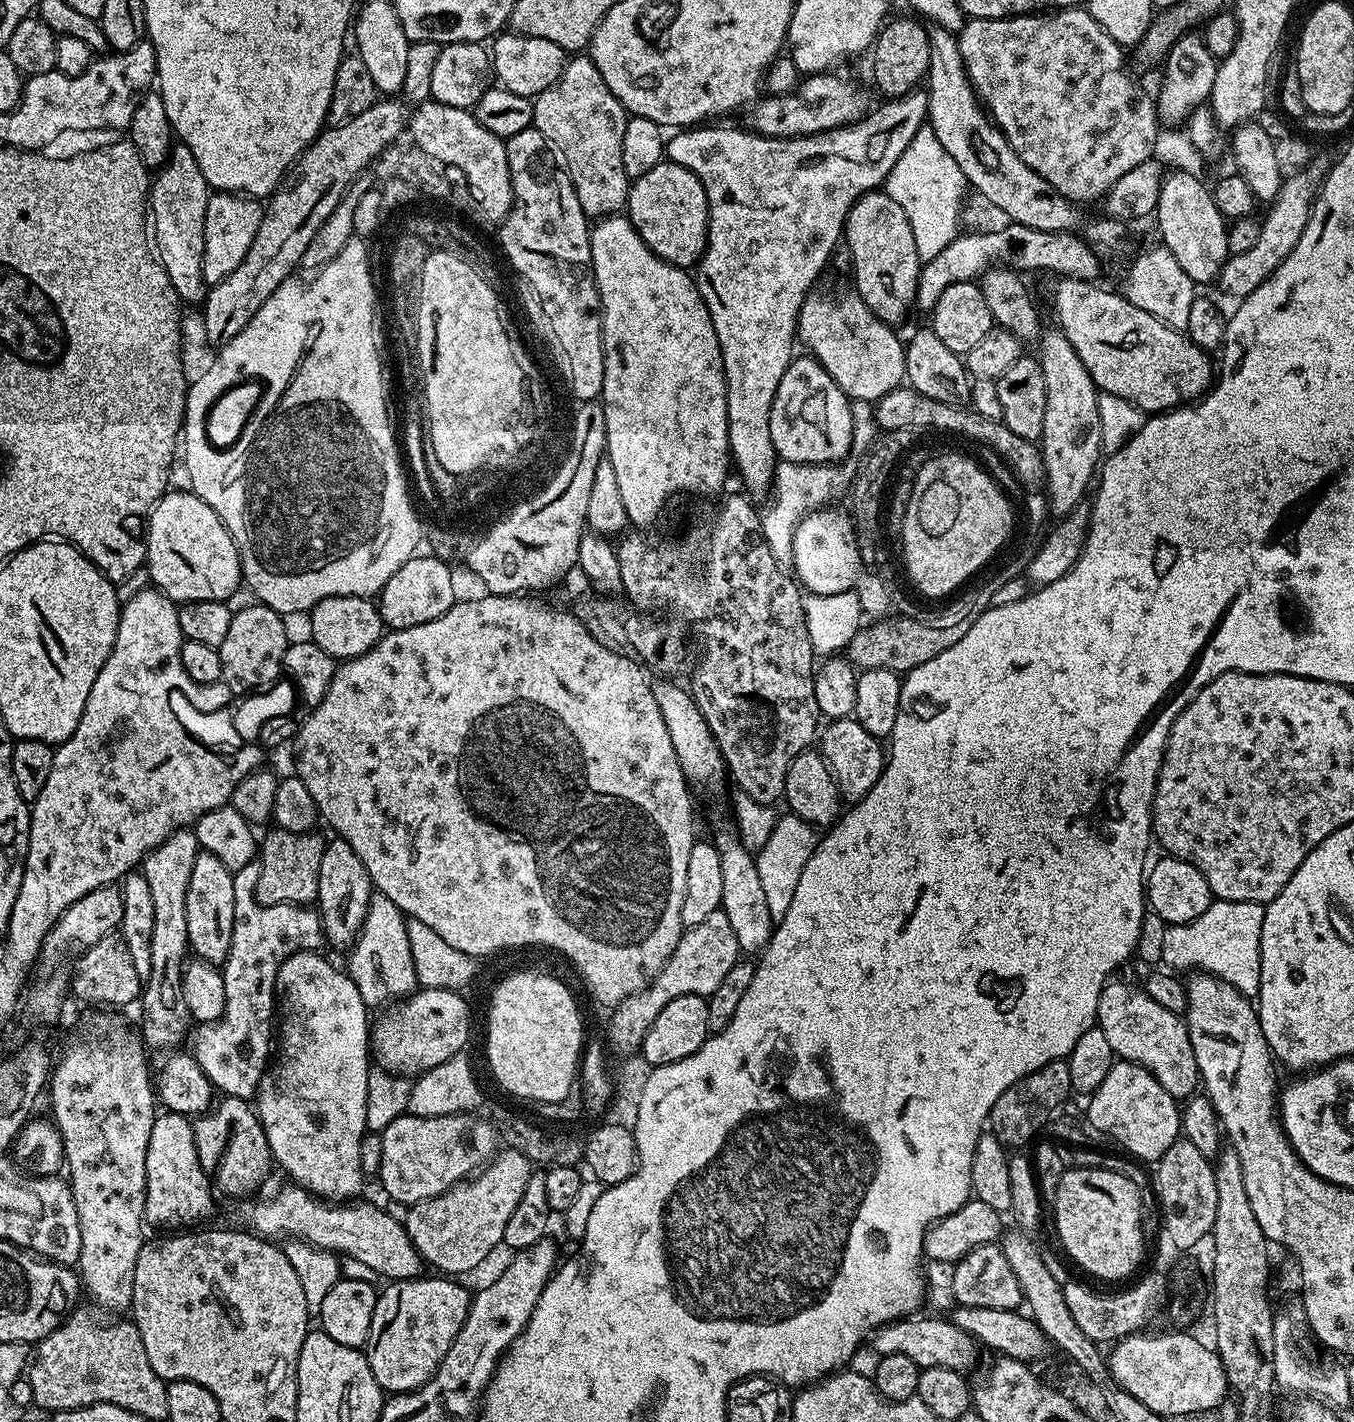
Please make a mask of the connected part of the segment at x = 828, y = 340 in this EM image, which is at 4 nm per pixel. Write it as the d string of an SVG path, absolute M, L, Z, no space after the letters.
M819 290L809 292L802 302L796 335L799 343L805 344L807 351L815 356L816 361L838 382L838 386L847 394L849 401L880 400L895 388L905 383L903 339L896 337L897 329L882 322L862 302L855 291L828 292L823 296Z

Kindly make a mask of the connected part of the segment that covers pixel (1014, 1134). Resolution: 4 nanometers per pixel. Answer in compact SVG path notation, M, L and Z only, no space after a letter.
M1067 1059L1055 1060L1026 1074L1021 1080L1014 1082L1014 1086L1007 1088L998 1098L998 1102L994 1102L990 1117L991 1135L999 1138L1001 1144L1012 1150L1023 1149L1020 1148L1023 1144L1031 1145L1037 1139L1036 1131L1051 1121L1052 1112L1059 1104L1069 1099L1071 1092L1072 1083Z

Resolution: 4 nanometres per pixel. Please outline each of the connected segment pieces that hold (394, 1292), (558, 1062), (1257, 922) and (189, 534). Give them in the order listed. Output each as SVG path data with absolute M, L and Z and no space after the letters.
M432 1274L429 1280L425 1278L417 1278L414 1280L393 1280L385 1283L379 1289L376 1305L374 1306L374 1322L370 1322L370 1334L368 1335L368 1343L366 1345L366 1355L370 1362L370 1370L374 1370L374 1378L376 1383L384 1389L385 1393L395 1394L398 1392L415 1392L417 1388L421 1388L433 1374L438 1370L438 1366L442 1362L442 1358L446 1358L446 1350L450 1350L450 1346L458 1338L458 1330L462 1330L462 1322L466 1322L466 1314L472 1305L473 1293L467 1292L460 1284L455 1284L455 1279L441 1278L439 1275Z
M512 972L492 992L492 1001L488 1004L488 1064L496 1075L496 1080L501 1084L503 1091L513 1098L530 1100L535 1103L558 1102L566 1098L578 1080L578 1069L580 1067L581 1052L584 1049L584 1023L585 1017L580 1017L580 1008L572 997L572 992L560 980L547 976L544 972Z
M1213 899L1211 906L1206 910L1206 914L1198 914L1198 918L1194 918L1194 922L1189 924L1173 924L1166 930L1166 939L1162 941L1162 961L1165 965L1169 964L1172 968L1192 968L1188 970L1199 970L1209 972L1211 976L1222 978L1226 982L1230 982L1230 986L1237 988L1243 996L1249 998L1259 997L1260 983L1262 982L1262 950L1260 943L1262 942L1262 922L1264 921L1265 905L1255 904L1254 902L1234 902L1233 900L1217 900Z
M169 490L161 496L160 500L152 508L152 512L148 516L148 526L146 529L148 537L148 550L146 553L146 567L148 569L149 581L162 594L166 594L172 600L177 602L187 602L189 600L223 600L231 601L231 596L235 594L239 588L242 588L242 573L240 570L240 551L236 549L236 544L232 541L231 534L226 530L226 526L222 522L222 518L218 518L218 514L210 506L206 506L206 502L202 502L202 498L198 498L195 492L185 490L185 492L175 492Z

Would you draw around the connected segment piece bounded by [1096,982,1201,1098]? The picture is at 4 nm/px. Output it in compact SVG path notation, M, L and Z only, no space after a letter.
M1105 984L1102 994L1098 998L1098 1014L1096 1015L1097 1025L1106 1034L1110 1042L1110 1050L1121 1060L1133 1060L1134 1063L1142 1065L1172 1096L1187 1098L1201 1087L1200 1071L1198 1062L1194 1058L1194 1046L1190 1046L1190 1034L1188 1025L1177 1013L1166 1010L1154 998L1148 996L1143 987L1135 988L1132 984Z

